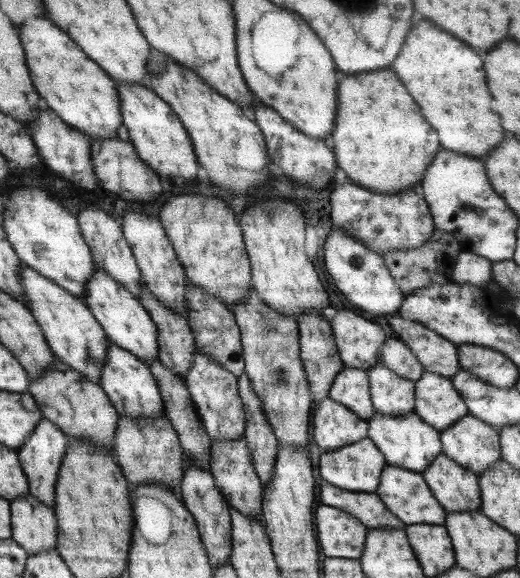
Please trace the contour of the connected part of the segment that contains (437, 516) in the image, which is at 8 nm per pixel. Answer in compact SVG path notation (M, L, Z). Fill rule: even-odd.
M386 465L380 474L380 481L375 494L386 505L386 509L405 525L444 525L444 509L432 497L429 487L419 473Z

